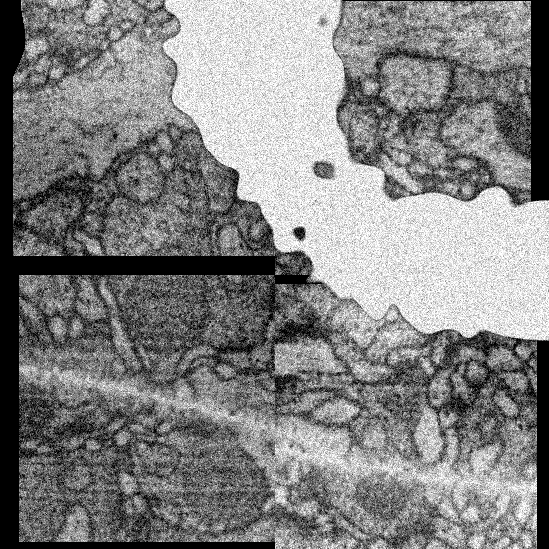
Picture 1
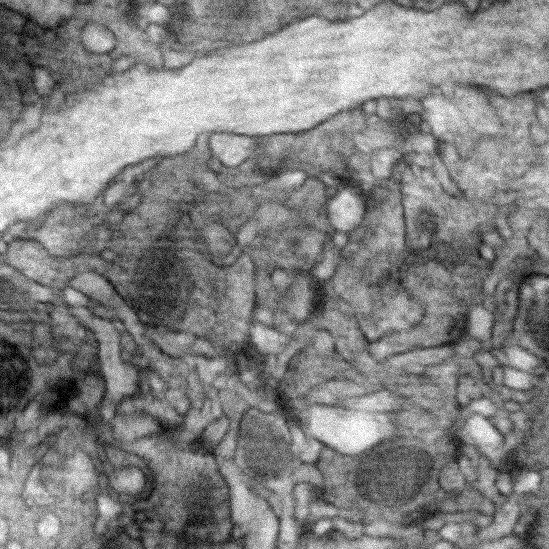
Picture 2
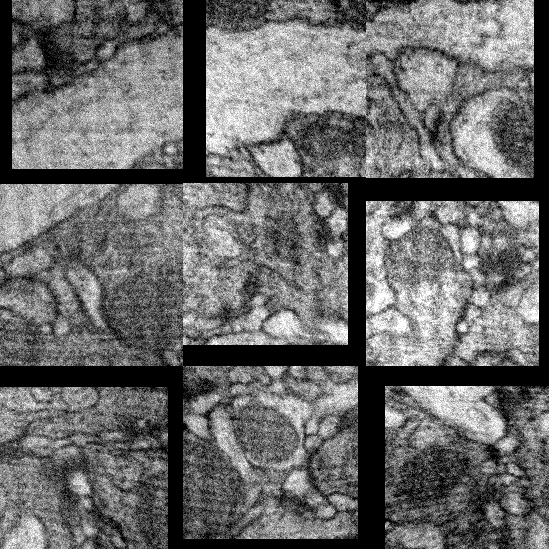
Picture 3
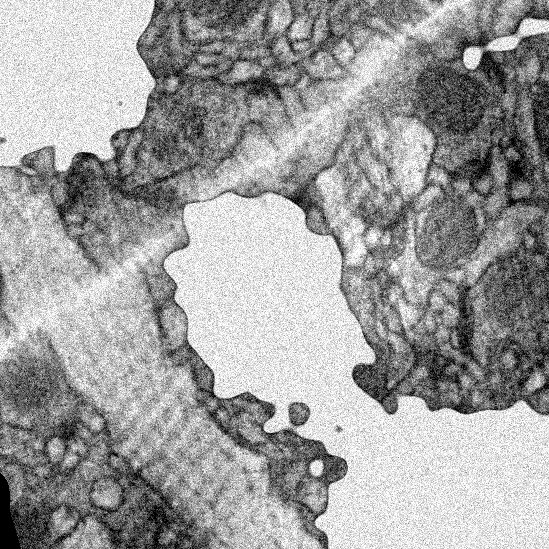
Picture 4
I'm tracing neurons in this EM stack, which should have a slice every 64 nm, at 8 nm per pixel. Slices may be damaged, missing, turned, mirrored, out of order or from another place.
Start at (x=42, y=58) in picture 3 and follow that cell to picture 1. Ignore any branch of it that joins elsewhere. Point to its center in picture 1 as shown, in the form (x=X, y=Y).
(x=38, y=45)

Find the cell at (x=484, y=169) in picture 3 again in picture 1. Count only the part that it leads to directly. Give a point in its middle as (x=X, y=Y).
(x=513, y=147)

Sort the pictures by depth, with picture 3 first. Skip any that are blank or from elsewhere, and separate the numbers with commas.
3, 1, 4, 2

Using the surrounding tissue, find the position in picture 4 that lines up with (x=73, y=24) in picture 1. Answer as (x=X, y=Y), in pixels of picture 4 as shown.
(x=122, y=519)

